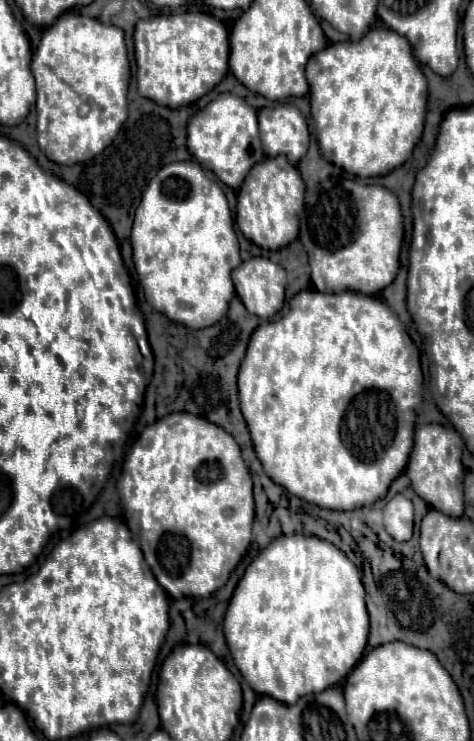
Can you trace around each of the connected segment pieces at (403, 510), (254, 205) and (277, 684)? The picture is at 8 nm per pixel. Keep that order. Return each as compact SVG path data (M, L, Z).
M397 493L383 507L383 525L387 533L397 541L409 541L413 535L413 503Z
M283 155L269 157L261 163L257 163L253 167L253 171L249 171L249 175L245 177L245 183L241 185L241 189L237 193L237 217L235 217L237 227L255 245L259 245L263 249L273 249L273 251L281 249L297 239L297 229L299 229L297 213L303 207L303 195L305 195L305 183L303 183L299 171Z
M281 535L247 565L227 607L223 631L237 669L255 693L293 705L301 695L341 683L361 659L369 635L365 587L357 567L333 543L313 535Z

